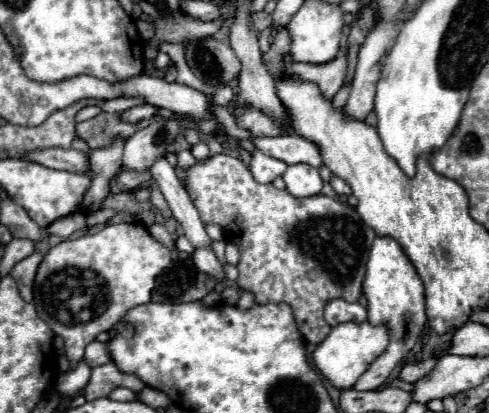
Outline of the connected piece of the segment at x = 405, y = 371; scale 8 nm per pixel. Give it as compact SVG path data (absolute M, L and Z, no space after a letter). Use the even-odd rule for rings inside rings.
M434 358L424 360L424 362L416 362L416 364L406 364L402 366L402 370L398 372L398 378L404 382L416 382L420 380L424 374L428 374L434 368Z

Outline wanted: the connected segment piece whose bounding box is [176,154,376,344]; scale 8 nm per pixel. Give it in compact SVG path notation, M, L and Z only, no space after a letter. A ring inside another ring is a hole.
M218 154L212 156L206 164L196 164L192 168L176 168L178 176L182 176L184 188L200 212L200 218L210 224L222 226L226 240L234 242L242 258L238 262L238 286L240 290L252 292L258 304L278 304L284 302L292 308L296 326L300 334L310 344L320 344L330 326L324 322L324 306L328 300L342 298L346 302L358 302L362 296L362 280L364 268L368 262L368 252L372 248L372 240L376 238L374 230L364 224L354 208L342 204L330 196L316 194L310 198L294 198L286 190L278 190L272 184L260 184L254 180L250 168L236 156Z

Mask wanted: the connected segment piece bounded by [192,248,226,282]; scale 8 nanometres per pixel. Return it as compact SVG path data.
M198 248L198 250L194 250L192 260L194 260L196 268L200 268L200 272L204 272L206 276L212 276L218 282L226 280L224 268L222 268L222 264L218 262L218 258L214 256L214 252L210 248Z

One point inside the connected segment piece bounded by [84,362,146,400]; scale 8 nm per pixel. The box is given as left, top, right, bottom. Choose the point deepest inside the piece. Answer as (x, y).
(104, 379)

